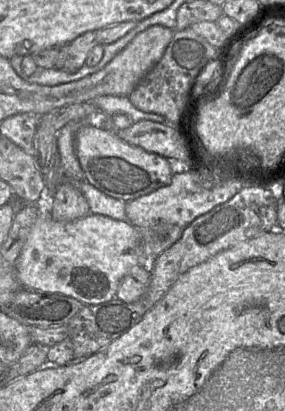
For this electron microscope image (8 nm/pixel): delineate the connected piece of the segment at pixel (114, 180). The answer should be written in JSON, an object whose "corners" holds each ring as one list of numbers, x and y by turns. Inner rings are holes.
{"corners":[[83,126,76,134,76,152,86,180,104,194,129,201,169,185,173,171,169,160,120,139,105,127]]}

